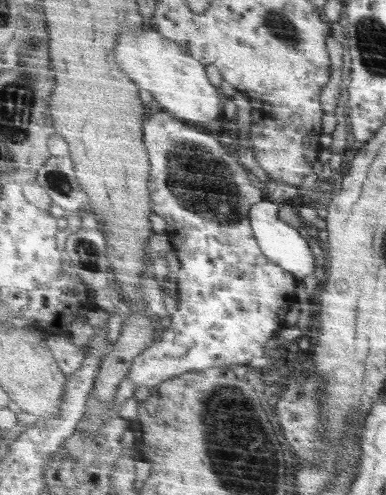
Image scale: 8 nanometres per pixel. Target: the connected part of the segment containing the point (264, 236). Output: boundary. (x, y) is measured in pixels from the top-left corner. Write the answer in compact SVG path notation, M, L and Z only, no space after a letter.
M269 200L260 202L252 208L250 216L257 240L260 241L261 248L269 260L281 264L283 268L289 268L289 272L305 278L305 281L309 281L309 276L312 280L315 270L317 270L317 256L309 244L309 239L302 234L301 227L293 226L279 218L279 208L281 206L277 202Z

